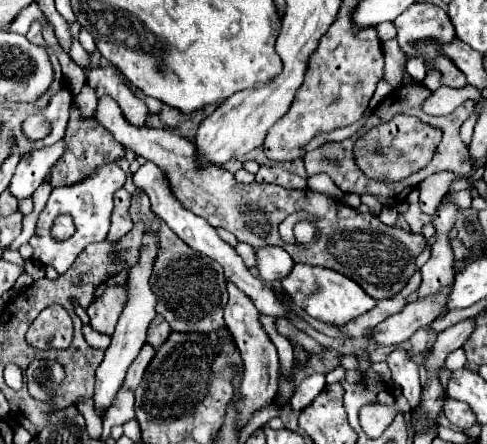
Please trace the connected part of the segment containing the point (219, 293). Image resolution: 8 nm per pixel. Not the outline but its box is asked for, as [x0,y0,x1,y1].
[151,223,227,333]

